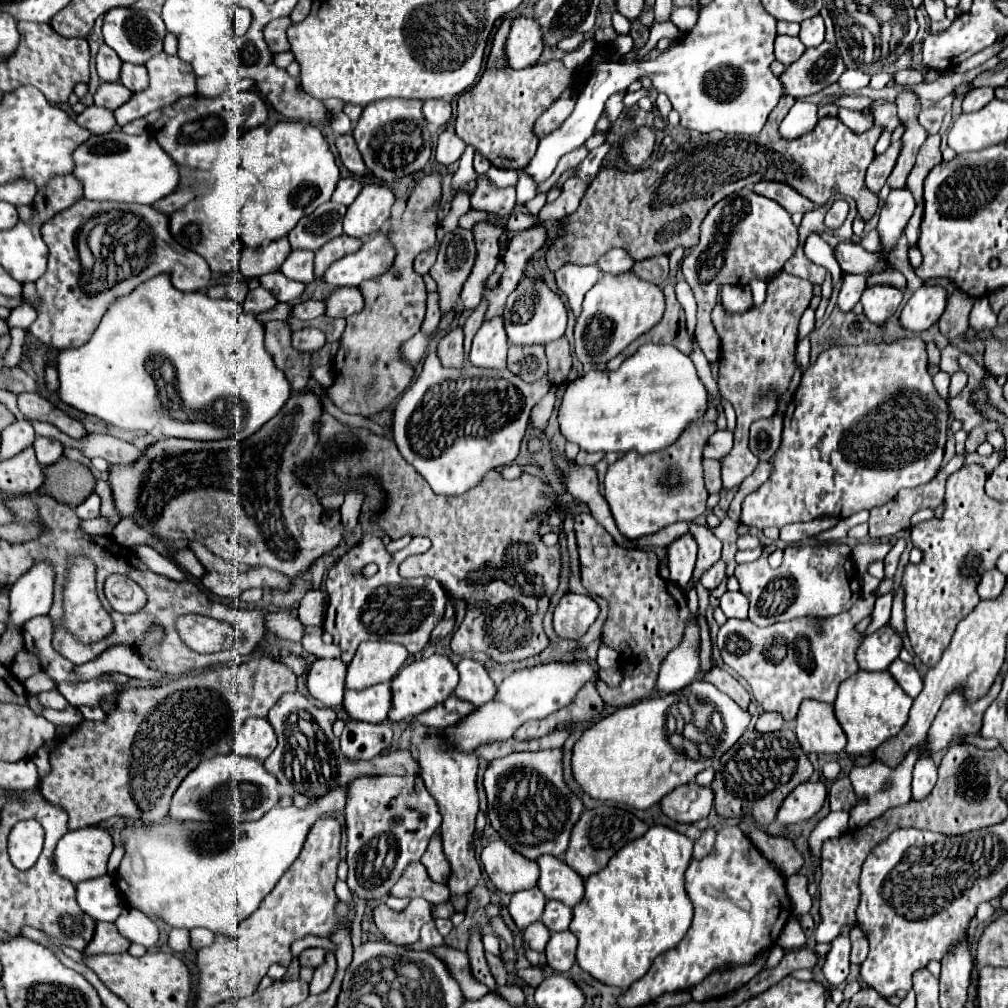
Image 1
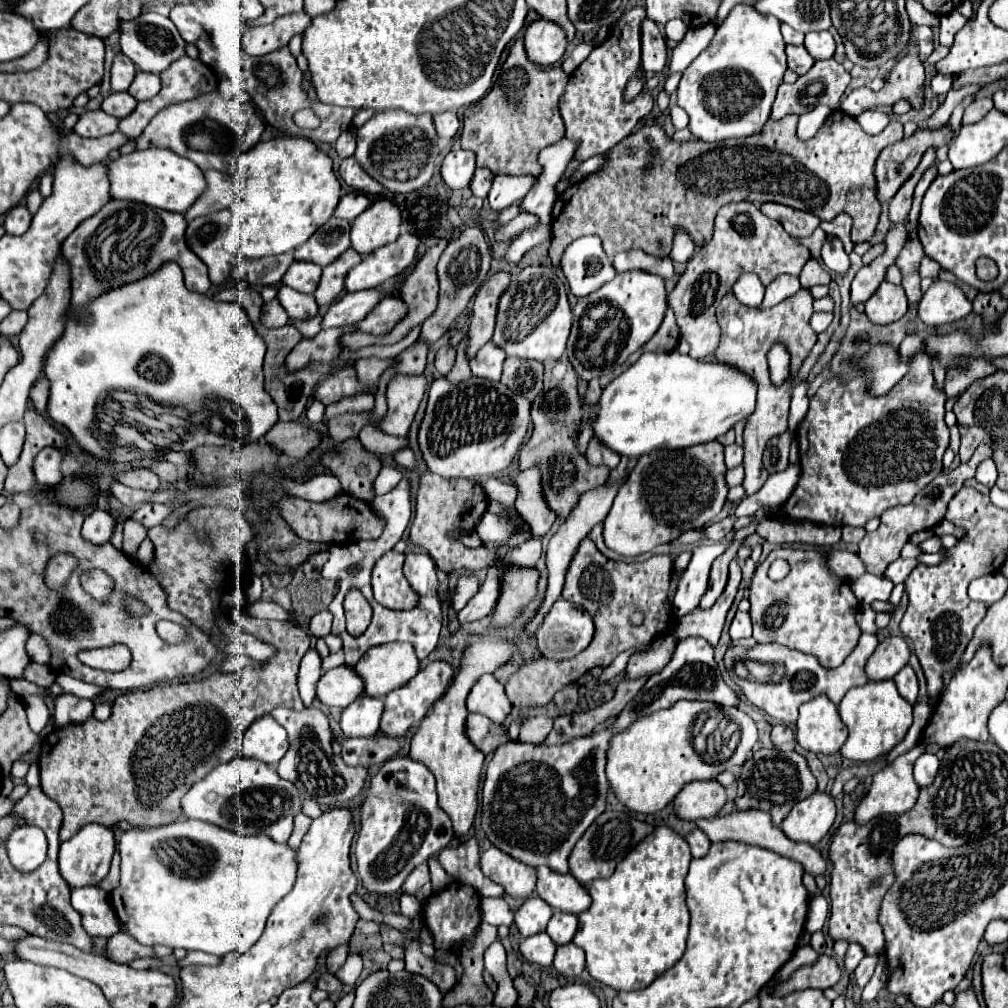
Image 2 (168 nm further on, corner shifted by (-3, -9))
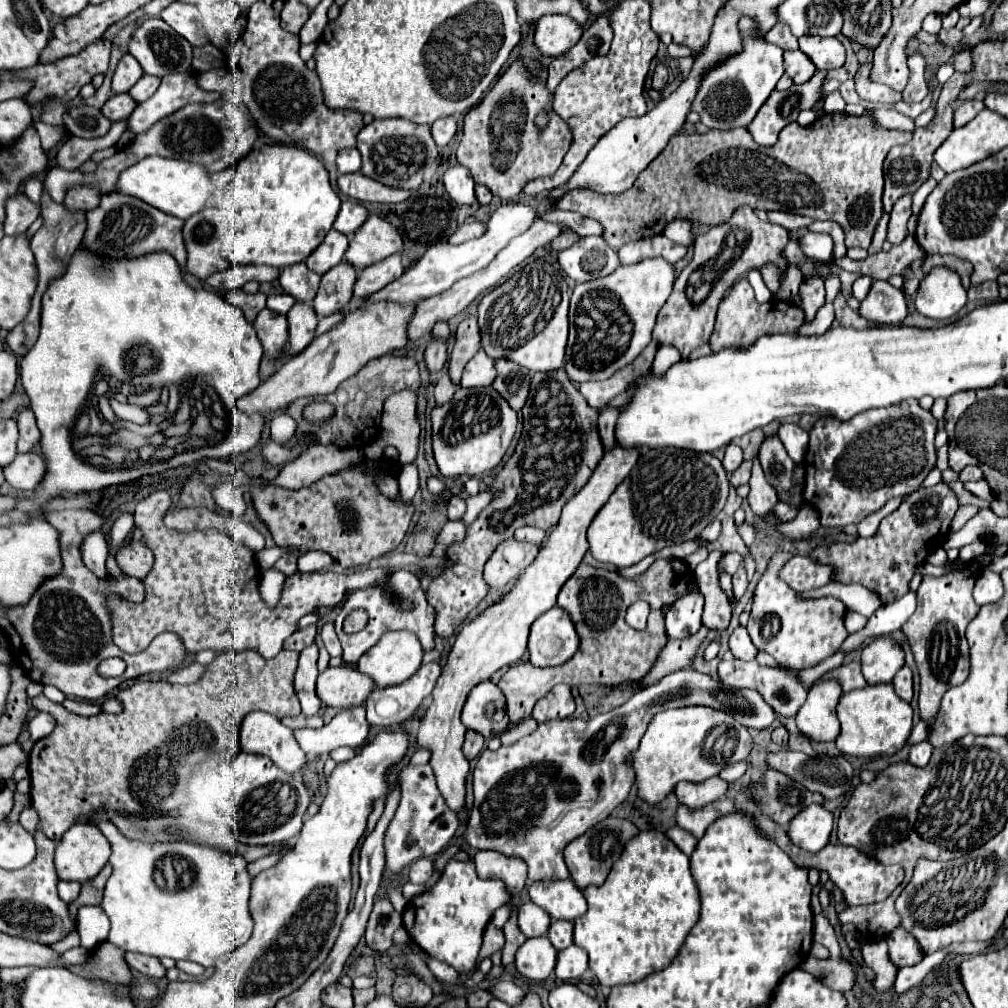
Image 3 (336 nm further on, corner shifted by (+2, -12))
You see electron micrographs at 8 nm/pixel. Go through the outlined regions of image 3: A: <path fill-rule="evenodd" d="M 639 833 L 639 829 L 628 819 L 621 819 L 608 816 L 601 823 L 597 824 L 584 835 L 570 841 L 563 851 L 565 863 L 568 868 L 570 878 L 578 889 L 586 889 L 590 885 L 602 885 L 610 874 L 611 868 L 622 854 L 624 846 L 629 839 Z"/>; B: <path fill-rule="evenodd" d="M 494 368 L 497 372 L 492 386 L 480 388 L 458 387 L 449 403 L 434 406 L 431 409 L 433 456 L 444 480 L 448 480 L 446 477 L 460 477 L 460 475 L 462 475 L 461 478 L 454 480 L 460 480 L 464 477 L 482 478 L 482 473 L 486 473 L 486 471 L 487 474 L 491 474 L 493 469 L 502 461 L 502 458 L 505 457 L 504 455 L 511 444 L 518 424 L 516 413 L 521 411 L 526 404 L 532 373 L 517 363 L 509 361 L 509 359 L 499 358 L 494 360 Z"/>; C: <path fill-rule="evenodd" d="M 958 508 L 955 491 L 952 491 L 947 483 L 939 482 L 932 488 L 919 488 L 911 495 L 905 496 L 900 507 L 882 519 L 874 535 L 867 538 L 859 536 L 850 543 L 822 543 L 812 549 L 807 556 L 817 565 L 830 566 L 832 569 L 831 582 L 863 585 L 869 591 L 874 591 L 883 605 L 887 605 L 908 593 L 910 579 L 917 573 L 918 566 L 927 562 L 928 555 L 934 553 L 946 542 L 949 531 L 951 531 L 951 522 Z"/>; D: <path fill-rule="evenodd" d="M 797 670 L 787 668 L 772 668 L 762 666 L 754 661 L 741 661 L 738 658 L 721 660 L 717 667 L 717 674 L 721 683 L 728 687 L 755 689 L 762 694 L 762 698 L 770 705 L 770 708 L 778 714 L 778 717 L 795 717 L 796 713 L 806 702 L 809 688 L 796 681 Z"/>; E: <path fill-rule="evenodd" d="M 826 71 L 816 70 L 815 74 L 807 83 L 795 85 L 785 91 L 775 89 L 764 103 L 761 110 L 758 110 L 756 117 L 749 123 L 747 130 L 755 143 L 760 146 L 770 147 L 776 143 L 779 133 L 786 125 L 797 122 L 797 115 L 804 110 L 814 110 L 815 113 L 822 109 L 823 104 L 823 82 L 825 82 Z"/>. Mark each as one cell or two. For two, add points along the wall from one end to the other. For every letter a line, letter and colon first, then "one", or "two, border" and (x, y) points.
A: one
B: two, border (490, 386), (504, 399), (517, 411)
C: one
D: one
E: one

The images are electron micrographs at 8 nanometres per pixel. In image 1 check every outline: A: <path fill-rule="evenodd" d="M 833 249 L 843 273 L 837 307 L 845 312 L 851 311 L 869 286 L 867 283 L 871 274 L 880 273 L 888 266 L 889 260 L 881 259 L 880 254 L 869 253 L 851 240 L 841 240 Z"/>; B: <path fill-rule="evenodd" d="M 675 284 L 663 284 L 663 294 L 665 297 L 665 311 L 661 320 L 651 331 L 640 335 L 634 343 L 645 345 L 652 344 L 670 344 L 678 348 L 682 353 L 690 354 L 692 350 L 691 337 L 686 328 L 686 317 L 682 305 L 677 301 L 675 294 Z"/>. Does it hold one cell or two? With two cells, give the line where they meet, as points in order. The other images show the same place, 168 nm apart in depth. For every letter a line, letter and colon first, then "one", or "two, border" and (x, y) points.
A: two, border (871, 273), (869, 271), (861, 271), (859, 273), (843, 274)
B: one

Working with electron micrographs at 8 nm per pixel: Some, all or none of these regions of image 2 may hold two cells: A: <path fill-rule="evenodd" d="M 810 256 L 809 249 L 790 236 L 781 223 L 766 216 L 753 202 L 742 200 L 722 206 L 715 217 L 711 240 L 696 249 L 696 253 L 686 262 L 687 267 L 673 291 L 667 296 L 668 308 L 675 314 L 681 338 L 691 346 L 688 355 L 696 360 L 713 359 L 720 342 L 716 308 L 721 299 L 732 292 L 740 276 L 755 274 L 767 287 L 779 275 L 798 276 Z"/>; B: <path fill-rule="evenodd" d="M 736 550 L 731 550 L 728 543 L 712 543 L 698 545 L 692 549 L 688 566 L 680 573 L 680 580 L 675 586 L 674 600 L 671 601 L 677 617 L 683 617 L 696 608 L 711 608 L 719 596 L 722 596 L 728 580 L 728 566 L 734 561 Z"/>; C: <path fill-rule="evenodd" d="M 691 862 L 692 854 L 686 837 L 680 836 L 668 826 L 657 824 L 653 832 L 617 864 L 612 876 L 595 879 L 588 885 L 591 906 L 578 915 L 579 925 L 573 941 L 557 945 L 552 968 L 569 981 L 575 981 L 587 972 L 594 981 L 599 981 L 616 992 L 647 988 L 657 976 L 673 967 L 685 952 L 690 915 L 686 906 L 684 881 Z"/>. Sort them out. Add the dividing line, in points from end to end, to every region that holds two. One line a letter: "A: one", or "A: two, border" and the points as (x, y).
A: one
B: two, border (729, 546), (710, 565), (707, 585), (699, 598), (698, 606)
C: two, border (572, 942), (584, 952), (585, 971)

